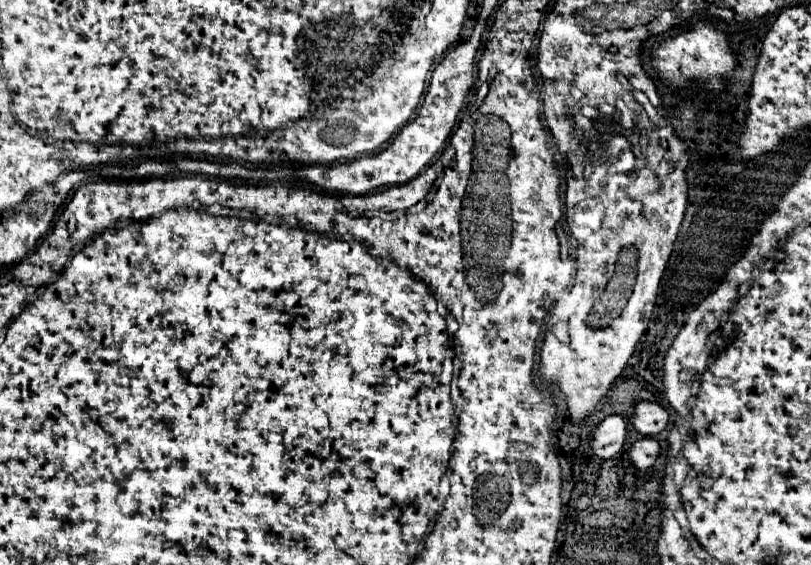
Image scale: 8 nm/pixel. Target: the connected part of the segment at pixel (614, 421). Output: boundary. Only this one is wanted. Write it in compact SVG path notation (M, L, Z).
M622 415L606 417L592 433L592 451L598 459L612 459L622 451L626 439L626 419Z

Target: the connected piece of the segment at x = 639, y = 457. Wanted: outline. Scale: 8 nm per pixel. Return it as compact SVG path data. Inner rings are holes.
M644 437L640 441L634 441L630 451L628 451L628 459L632 461L632 465L640 471L646 471L650 469L656 459L658 459L658 451L660 451L660 445L658 441L650 439L650 437Z

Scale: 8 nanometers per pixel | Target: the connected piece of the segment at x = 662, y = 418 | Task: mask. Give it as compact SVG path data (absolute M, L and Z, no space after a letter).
M640 401L634 407L634 413L630 417L630 423L636 431L642 435L656 435L660 433L668 423L668 413L658 403L652 401Z

